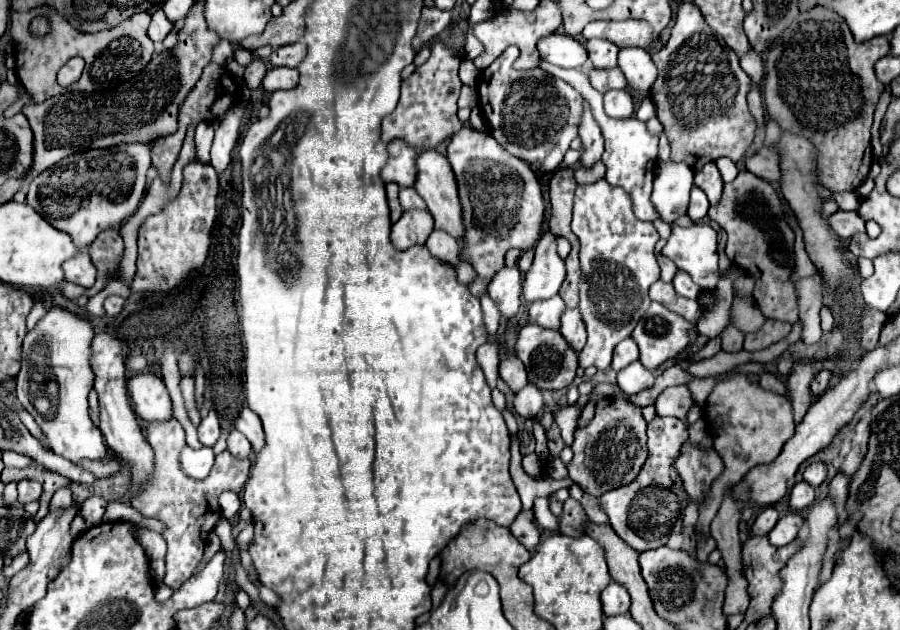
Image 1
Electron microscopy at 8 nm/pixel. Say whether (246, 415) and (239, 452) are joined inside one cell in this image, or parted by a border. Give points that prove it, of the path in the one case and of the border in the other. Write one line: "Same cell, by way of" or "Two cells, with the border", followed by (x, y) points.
Two cells, with the border (231, 427), (237, 428), (241, 433), (243, 433), (243, 435), (245, 435), (245, 437), (247, 437), (249, 443), (251, 443), (253, 455)

